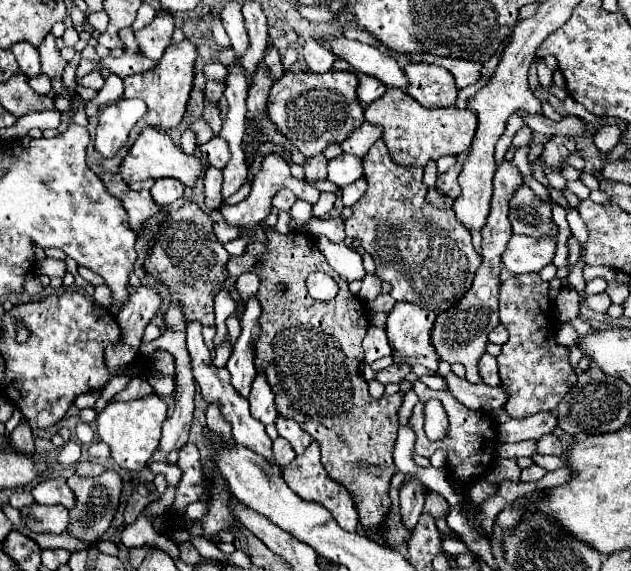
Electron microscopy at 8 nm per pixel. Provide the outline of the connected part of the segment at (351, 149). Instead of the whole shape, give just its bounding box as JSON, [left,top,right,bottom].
[340,123,382,157]

